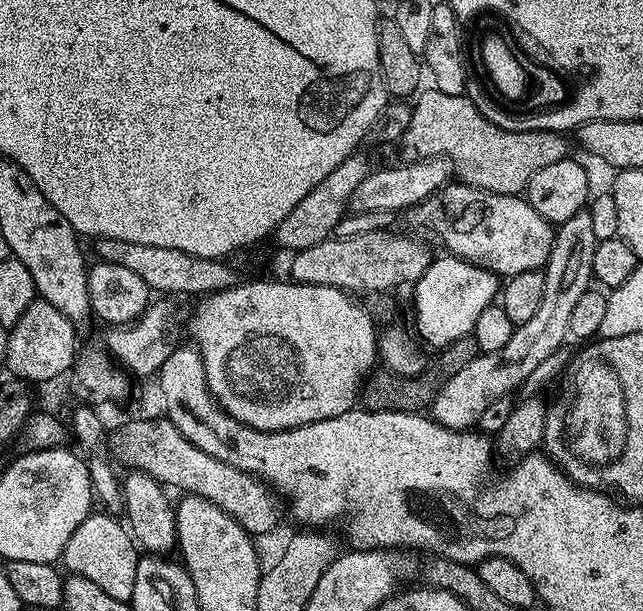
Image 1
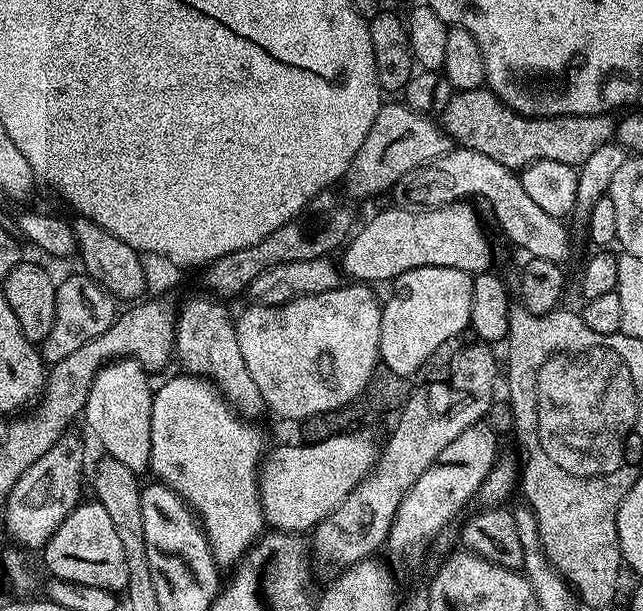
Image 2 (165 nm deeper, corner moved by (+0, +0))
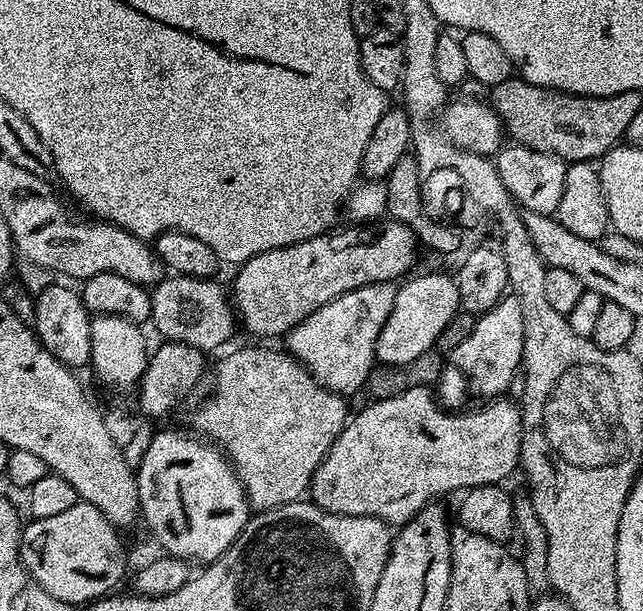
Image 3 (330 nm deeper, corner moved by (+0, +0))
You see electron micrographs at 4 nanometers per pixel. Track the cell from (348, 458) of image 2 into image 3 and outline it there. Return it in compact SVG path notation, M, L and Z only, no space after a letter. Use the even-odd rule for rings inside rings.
M409 386L405 392L398 394L394 398L386 398L385 400L372 400L361 410L360 413L353 415L345 424L342 434L336 436L336 440L330 446L328 456L318 466L318 470L312 476L310 485L310 500L322 510L333 512L339 516L369 516L370 518L378 518L383 520L389 526L402 526L406 522L410 522L417 516L427 504L439 501L440 496L444 496L447 492L459 493L461 490L477 488L483 484L499 484L507 481L507 476L512 471L517 471L520 462L520 443L524 437L522 430L522 422L520 421L520 408L512 405L507 398L496 398L477 412L468 412L469 410L447 411L440 406L437 397L431 391L428 392L424 388L416 388Z

